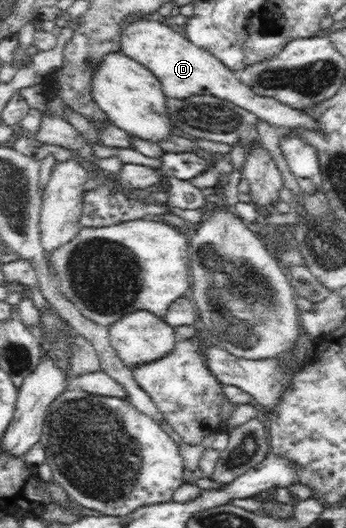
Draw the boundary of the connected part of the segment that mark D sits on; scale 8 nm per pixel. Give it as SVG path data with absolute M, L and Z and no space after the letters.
M145 17L131 23L120 35L121 53L139 62L151 72L161 82L166 98L182 100L195 95L212 95L254 113L260 120L277 126L280 130L300 127L314 131L318 129L318 122L310 118L304 110L293 109L276 102L272 97L256 95L252 88L241 83L235 73L216 60L216 57L184 39L180 33L166 27L166 23L158 23L157 17Z

